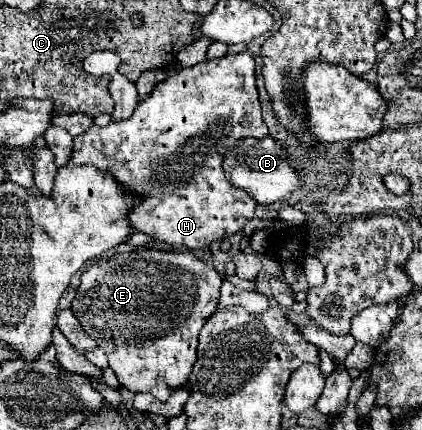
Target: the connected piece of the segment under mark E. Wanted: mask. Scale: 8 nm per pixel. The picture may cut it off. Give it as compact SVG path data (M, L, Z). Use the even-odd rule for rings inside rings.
M141 249L119 253L87 267L81 275L81 285L77 287L71 309L85 333L105 349L109 367L117 375L121 387L133 393L151 393L159 401L167 401L171 391L185 385L187 375L191 373L197 353L197 337L209 315L217 309L219 287L221 277L215 267L205 265L193 253Z

